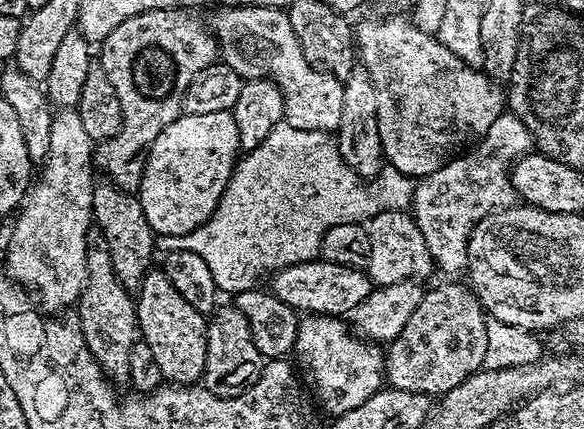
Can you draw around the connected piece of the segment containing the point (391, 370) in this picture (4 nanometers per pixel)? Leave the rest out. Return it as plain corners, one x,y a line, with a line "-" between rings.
465,283
438,284
423,295
420,306
416,306
412,318
408,318
404,330
395,340
389,341
385,349
386,374
389,387
424,394
431,398
441,398
448,390
460,386
473,372
483,367
484,354
487,349
488,313
478,301
478,296

